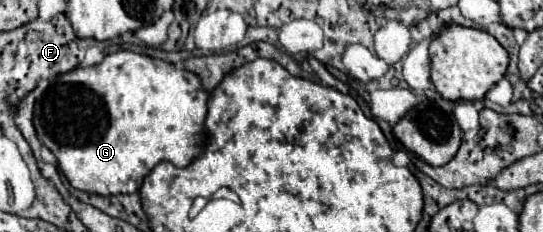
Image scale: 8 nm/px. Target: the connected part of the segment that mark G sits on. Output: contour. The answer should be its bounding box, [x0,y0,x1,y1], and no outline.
[33,51,209,195]

